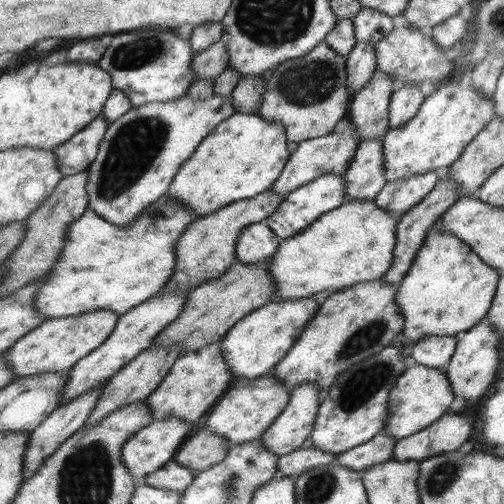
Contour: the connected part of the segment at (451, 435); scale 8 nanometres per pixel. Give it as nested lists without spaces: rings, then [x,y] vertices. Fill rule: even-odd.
[[[444,414],[420,432],[396,440],[395,460],[426,460],[460,448],[472,434],[472,418]]]

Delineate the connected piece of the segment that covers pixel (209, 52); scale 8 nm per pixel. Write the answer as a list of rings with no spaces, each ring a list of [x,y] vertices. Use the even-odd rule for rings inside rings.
[[[218,39],[210,48],[193,56],[191,69],[193,82],[196,80],[211,80],[219,76],[229,66],[228,51],[222,39]]]

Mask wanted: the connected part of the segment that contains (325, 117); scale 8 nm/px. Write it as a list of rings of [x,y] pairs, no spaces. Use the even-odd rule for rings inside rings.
[[[341,18],[326,35],[323,42],[315,46],[310,52],[300,58],[286,59],[276,69],[273,69],[273,74],[265,86],[265,92],[262,94],[263,99],[258,112],[262,119],[266,121],[282,123],[286,128],[288,142],[298,144],[309,139],[325,136],[334,131],[334,127],[340,119],[348,117],[348,105],[353,93],[347,87],[346,56],[357,43],[353,30],[353,19]]]

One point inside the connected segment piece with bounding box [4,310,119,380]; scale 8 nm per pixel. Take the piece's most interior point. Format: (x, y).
(55, 346)

